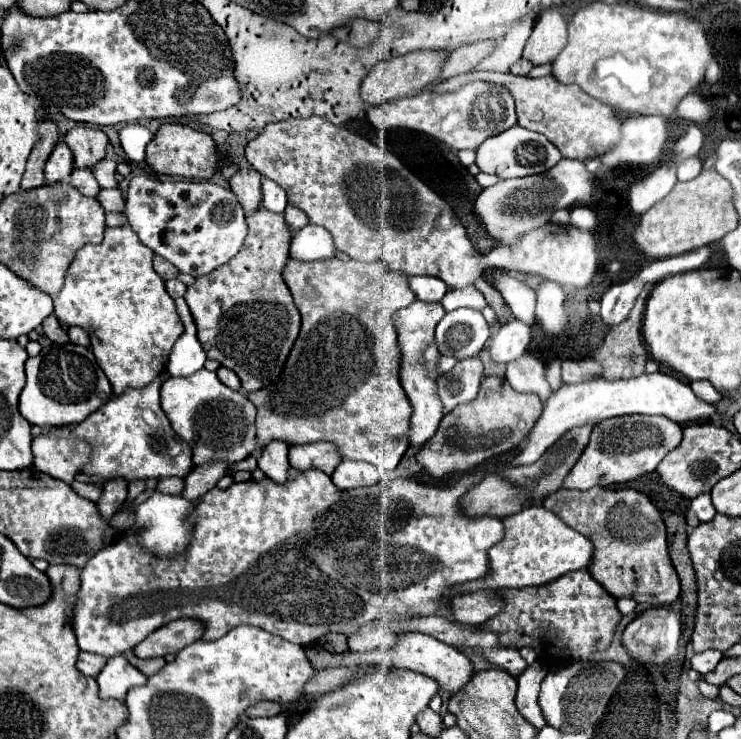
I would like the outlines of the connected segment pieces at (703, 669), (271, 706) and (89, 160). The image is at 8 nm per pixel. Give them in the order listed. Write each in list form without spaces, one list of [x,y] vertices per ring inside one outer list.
[[[708,649],[704,653],[696,653],[692,657],[692,669],[702,673],[702,675],[706,675],[706,673],[710,673],[718,665],[718,661],[722,657],[724,657],[724,653],[722,651],[714,651],[714,649]]]
[[[260,701],[260,703],[252,705],[252,707],[248,707],[246,717],[272,717],[276,713],[280,713],[280,705],[278,703],[274,703],[274,701]]]
[[[76,125],[64,135],[64,143],[68,143],[74,153],[74,165],[90,169],[106,155],[108,137],[102,129]]]

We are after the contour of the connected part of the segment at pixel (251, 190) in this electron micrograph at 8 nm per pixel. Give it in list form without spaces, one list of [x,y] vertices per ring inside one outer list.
[[[252,167],[238,169],[230,179],[230,189],[238,197],[238,201],[246,213],[252,213],[254,209],[260,207],[260,201],[262,201],[260,179],[262,179],[260,173]]]

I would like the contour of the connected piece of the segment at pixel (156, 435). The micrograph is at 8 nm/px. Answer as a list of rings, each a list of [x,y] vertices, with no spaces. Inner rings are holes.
[[[160,377],[142,389],[128,387],[122,395],[114,395],[100,411],[94,411],[84,423],[72,427],[72,439],[90,443],[90,459],[82,467],[88,477],[98,477],[100,485],[112,479],[148,481],[166,477],[186,477],[192,465],[192,447],[178,439],[160,407]]]

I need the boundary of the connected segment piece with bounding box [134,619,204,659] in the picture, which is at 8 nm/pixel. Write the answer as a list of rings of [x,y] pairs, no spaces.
[[[194,619],[172,621],[156,629],[142,643],[138,643],[134,655],[140,659],[150,659],[150,657],[164,657],[168,653],[178,653],[186,645],[198,641],[202,637],[202,631],[204,627],[200,621]]]

